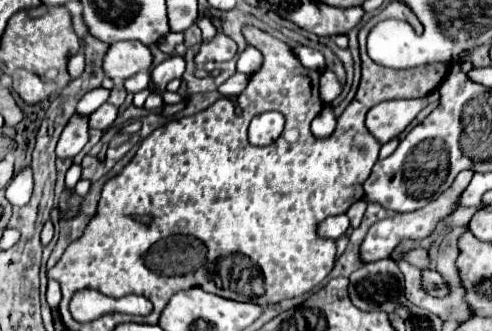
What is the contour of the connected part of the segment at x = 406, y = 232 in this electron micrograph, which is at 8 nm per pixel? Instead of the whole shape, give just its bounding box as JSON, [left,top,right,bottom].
[361,170,473,262]

